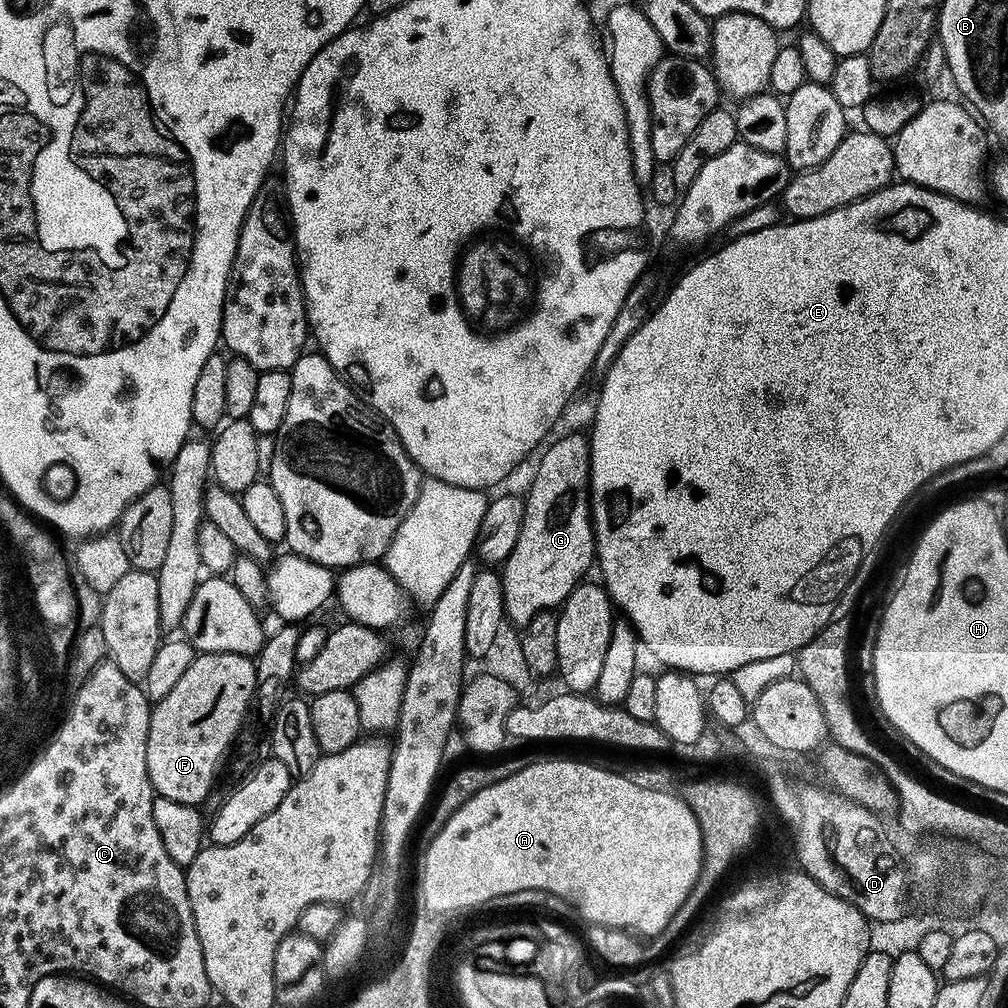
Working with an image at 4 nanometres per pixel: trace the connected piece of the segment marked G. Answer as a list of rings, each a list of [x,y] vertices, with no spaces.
[[[574,432],[568,437],[562,438],[560,442],[556,442],[554,446],[550,446],[550,450],[543,455],[542,462],[539,463],[538,474],[535,475],[533,484],[524,496],[524,517],[522,518],[522,526],[518,530],[518,542],[514,542],[514,550],[510,553],[507,560],[504,561],[502,571],[500,572],[500,585],[504,595],[504,615],[506,620],[512,625],[528,625],[540,612],[559,609],[565,598],[575,590],[576,585],[587,577],[584,575],[591,568],[593,571],[596,558],[596,539],[592,533],[592,514],[588,502],[588,494],[588,436],[580,432]]]

